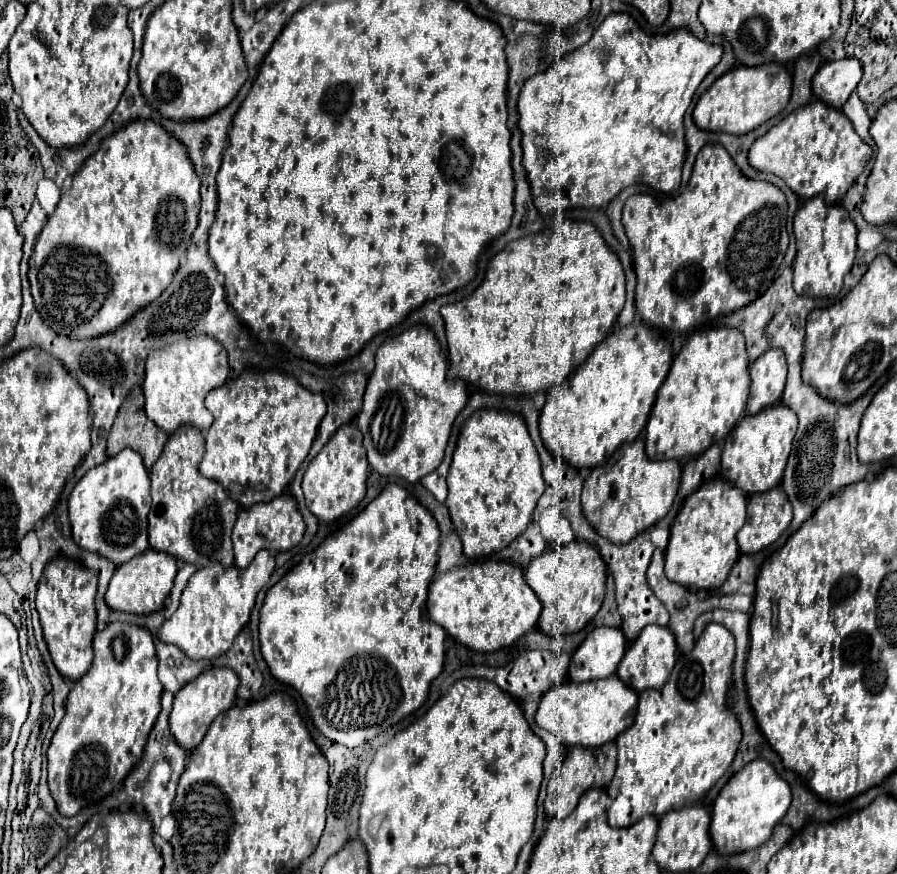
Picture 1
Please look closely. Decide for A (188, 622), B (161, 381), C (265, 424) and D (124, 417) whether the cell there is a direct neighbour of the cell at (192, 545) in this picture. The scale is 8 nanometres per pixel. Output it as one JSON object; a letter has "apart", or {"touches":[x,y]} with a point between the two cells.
{"A":{"touches":[218,563]},"B":{"touches":[189,425]},"C":{"touches":[214,479]},"D":{"touches":[161,453]}}

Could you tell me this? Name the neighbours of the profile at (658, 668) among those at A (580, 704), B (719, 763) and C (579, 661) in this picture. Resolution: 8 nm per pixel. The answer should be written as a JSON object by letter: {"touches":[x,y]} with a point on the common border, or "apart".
{"A":{"touches":[626,684]},"B":{"touches":[665,681]},"C":{"touches":[621,659]}}

